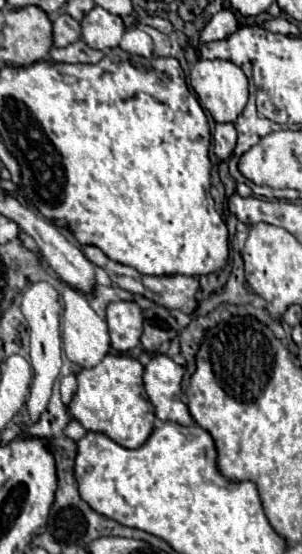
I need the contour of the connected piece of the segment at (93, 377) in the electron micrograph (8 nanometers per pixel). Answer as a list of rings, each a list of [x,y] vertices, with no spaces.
[[[107,355],[99,365],[77,373],[77,389],[67,405],[69,415],[87,431],[99,431],[127,449],[141,447],[153,431],[153,405],[143,387],[143,365],[133,357]]]

